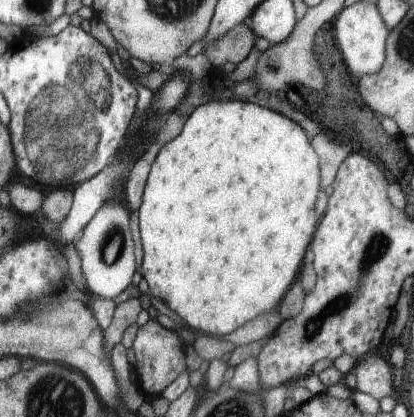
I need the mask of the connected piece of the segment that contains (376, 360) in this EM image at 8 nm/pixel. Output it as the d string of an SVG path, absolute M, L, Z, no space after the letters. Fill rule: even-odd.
M370 353L370 356L358 360L352 371L357 378L356 390L370 394L376 400L395 392L392 388L390 364L378 354Z

